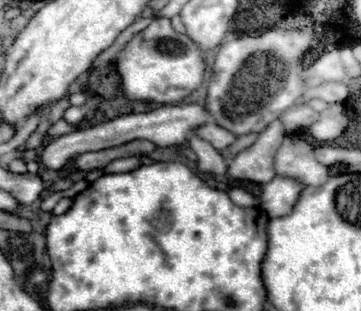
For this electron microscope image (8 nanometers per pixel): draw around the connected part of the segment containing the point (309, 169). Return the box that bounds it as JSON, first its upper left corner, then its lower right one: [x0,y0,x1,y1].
[276,134,330,186]

